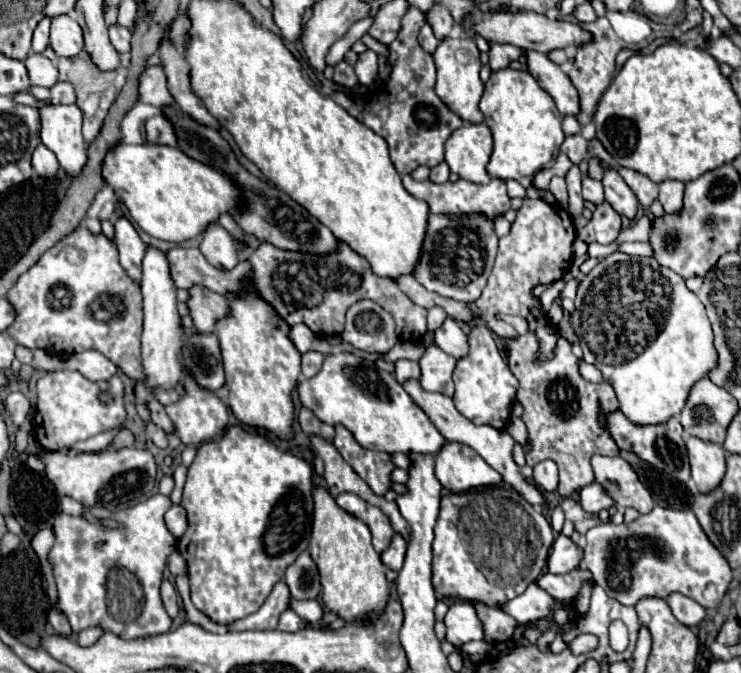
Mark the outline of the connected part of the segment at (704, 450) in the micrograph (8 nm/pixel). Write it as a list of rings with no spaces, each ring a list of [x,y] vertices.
[[[697,438],[687,440],[691,478],[701,494],[715,490],[725,476],[725,450],[719,444],[703,442]]]

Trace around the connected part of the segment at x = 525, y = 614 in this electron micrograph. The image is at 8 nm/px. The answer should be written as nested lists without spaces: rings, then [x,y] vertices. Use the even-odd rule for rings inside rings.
[[[531,582],[525,594],[513,598],[501,610],[509,612],[517,622],[531,622],[549,616],[553,606],[555,606],[555,598],[547,594],[543,588],[539,588],[535,582]]]

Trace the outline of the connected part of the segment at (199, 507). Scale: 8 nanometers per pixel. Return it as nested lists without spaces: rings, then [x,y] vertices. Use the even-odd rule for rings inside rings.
[[[241,426],[227,428],[219,442],[211,440],[199,446],[181,500],[189,526],[175,546],[175,550],[185,558],[191,582],[191,602],[197,610],[209,616],[215,624],[227,626],[261,608],[273,586],[283,580],[285,568],[309,546],[309,530],[313,522],[311,490],[313,472],[305,460],[281,452],[265,436],[249,434]]]

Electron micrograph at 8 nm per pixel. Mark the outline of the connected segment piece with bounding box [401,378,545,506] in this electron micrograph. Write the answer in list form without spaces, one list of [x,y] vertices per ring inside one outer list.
[[[411,378],[411,380],[405,380],[401,386],[403,386],[405,392],[413,398],[413,402],[429,416],[429,420],[431,420],[431,422],[435,424],[435,428],[445,436],[445,440],[449,440],[449,442],[461,442],[461,444],[471,446],[489,466],[493,466],[493,468],[503,476],[503,482],[505,482],[511,490],[515,490],[517,494],[521,494],[521,496],[523,496],[529,504],[533,504],[533,506],[545,506],[545,494],[543,494],[543,490],[541,490],[539,486],[535,486],[535,484],[529,484],[529,482],[525,480],[525,476],[521,474],[519,466],[515,464],[515,460],[513,460],[513,444],[515,444],[515,440],[513,440],[507,432],[501,432],[501,430],[495,430],[495,428],[489,428],[489,426],[475,426],[473,422],[465,420],[465,416],[461,416],[461,414],[457,412],[457,408],[453,406],[453,400],[451,400],[449,396],[423,390],[421,384],[419,384],[419,380],[413,380],[413,378]]]

